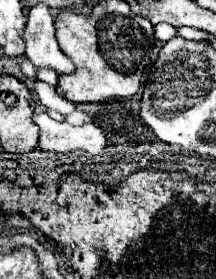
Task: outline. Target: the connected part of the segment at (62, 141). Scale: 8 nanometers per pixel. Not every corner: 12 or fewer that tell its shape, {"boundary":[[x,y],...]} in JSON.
{"boundary":[[47,112],[33,120],[47,152],[81,150],[101,156],[107,148],[95,124],[71,126]]}

